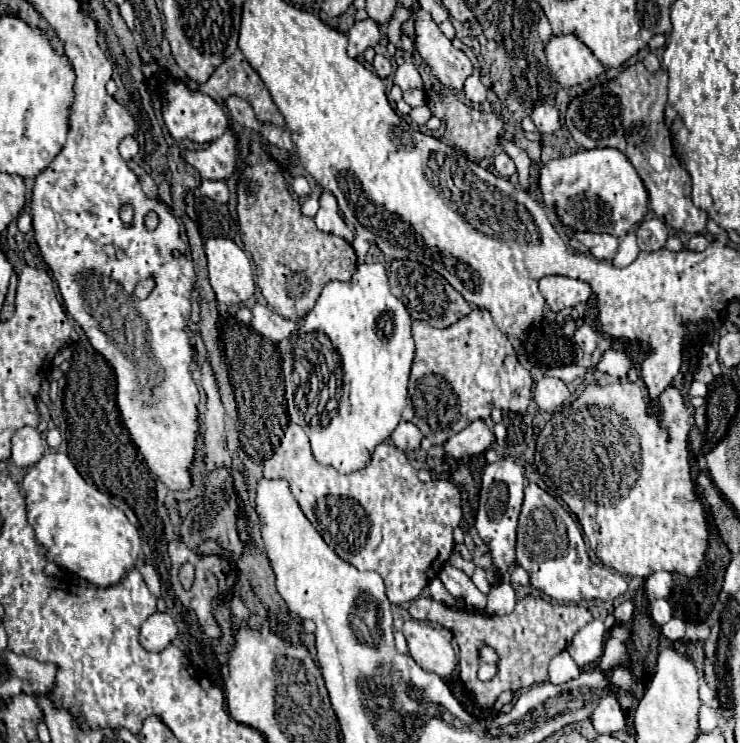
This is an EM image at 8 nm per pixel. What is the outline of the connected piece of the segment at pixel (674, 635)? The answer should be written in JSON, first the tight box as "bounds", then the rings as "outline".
{"bounds":[662,618,684,640],"outline":[[[672,618],[670,622],[666,622],[662,626],[662,634],[668,638],[668,640],[682,640],[684,638],[684,622],[678,620],[678,618]]]}

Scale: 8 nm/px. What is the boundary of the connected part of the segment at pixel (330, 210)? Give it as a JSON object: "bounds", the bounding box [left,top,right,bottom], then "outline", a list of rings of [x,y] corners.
{"bounds":[314,190,352,242],"outline":[[[322,190],[320,196],[318,196],[318,200],[320,200],[320,210],[314,216],[316,226],[322,232],[328,232],[328,234],[334,234],[334,236],[344,238],[346,242],[352,242],[352,232],[346,228],[342,216],[338,212],[338,204],[334,200],[334,194],[328,192],[328,190]]]}

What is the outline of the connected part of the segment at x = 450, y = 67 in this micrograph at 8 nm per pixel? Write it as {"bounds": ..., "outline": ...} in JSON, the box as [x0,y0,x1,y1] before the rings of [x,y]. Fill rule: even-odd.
{"bounds":[416,10,474,82],"outline":[[[416,10],[416,48],[428,62],[430,72],[440,82],[466,82],[466,76],[474,74],[470,58],[452,46],[452,42],[440,32],[428,12]]]}

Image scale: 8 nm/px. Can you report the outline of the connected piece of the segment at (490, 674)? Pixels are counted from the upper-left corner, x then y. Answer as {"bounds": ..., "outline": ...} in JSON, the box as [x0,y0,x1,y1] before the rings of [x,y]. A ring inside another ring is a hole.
{"bounds":[478,644,500,682],"outline":[[[482,644],[480,652],[478,652],[478,660],[480,660],[478,680],[482,680],[482,682],[492,680],[496,676],[496,672],[498,672],[498,662],[500,662],[500,656],[496,654],[496,650],[492,646],[488,646],[488,644]]]}

